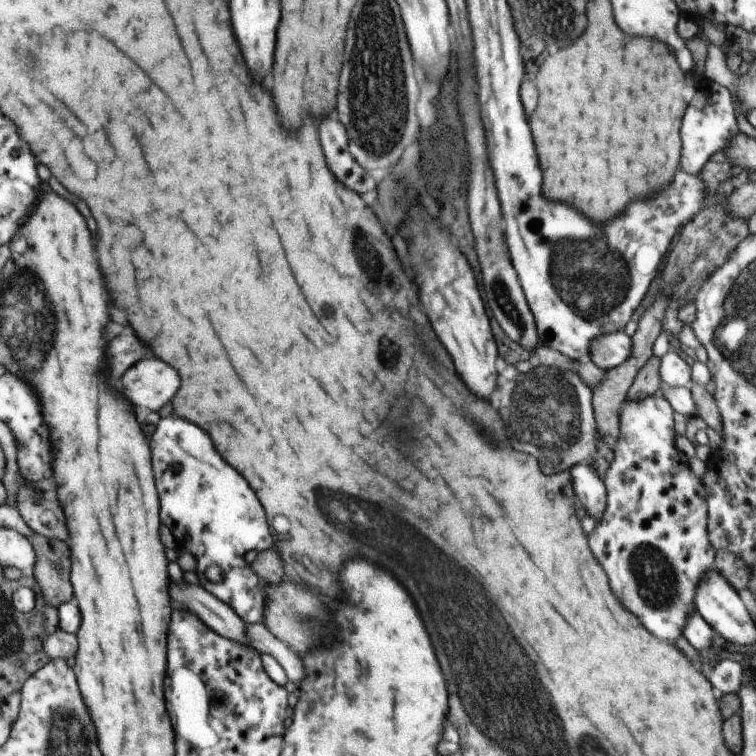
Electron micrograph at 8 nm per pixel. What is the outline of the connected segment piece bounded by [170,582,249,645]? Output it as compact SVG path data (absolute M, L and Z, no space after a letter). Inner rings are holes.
M170 584L170 598L174 610L188 610L198 615L204 625L223 637L246 643L245 622L232 607L216 598L202 586L193 584Z

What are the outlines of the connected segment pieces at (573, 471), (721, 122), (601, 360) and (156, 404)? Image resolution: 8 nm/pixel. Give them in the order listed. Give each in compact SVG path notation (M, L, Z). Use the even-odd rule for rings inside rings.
M587 463L574 464L569 471L570 478L574 482L574 492L582 502L586 515L600 521L607 506L604 480L598 476L595 468Z
M703 80L698 82L700 86L696 88L696 94L692 102L686 108L686 114L682 118L682 158L680 166L687 174L699 175L710 156L718 151L724 151L730 144L730 138L739 133L738 122L736 120L732 95L724 86L719 86L714 82Z
M624 331L612 332L590 342L590 356L598 368L611 370L622 365L632 354L632 338Z
M158 358L140 360L134 364L134 370L128 370L126 378L122 378L122 392L126 398L130 398L134 406L142 406L144 412L148 408L148 413L158 413L178 392L178 386L178 372Z

